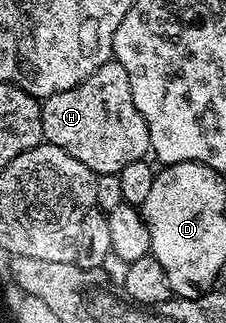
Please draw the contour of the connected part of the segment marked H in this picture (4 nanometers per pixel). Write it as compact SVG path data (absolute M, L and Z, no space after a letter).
M113 59L105 61L88 79L84 79L76 87L68 91L60 91L56 95L45 98L42 106L42 139L47 145L60 147L72 159L80 159L84 167L88 167L94 174L119 173L128 163L143 160L150 153L150 136L148 123L140 111L136 111L136 103L132 103L132 83L128 83L128 71L120 67L120 63Z

